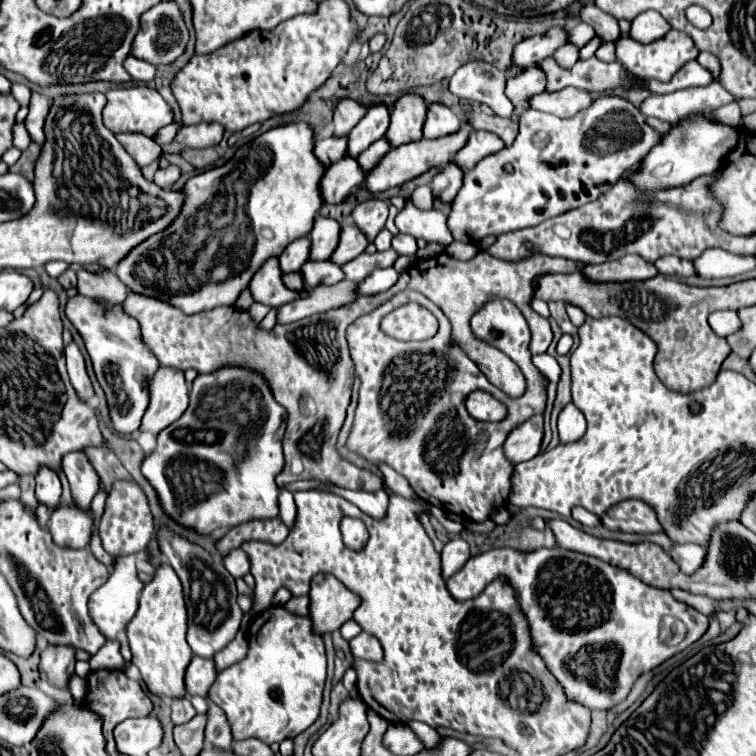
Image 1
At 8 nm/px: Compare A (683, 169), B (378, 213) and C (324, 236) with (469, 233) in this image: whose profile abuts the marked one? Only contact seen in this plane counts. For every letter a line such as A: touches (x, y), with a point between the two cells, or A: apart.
A: touches (651, 149)
B: apart
C: apart

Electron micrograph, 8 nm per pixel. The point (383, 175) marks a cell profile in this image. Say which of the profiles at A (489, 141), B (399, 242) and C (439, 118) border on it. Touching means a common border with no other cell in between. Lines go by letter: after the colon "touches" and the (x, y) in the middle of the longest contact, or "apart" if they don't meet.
A: touches (463, 145)
B: apart
C: touches (443, 135)

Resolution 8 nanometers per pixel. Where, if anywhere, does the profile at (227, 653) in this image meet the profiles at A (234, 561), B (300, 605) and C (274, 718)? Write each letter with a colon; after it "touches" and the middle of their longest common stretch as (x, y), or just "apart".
A: apart
B: apart
C: touches (236, 662)

